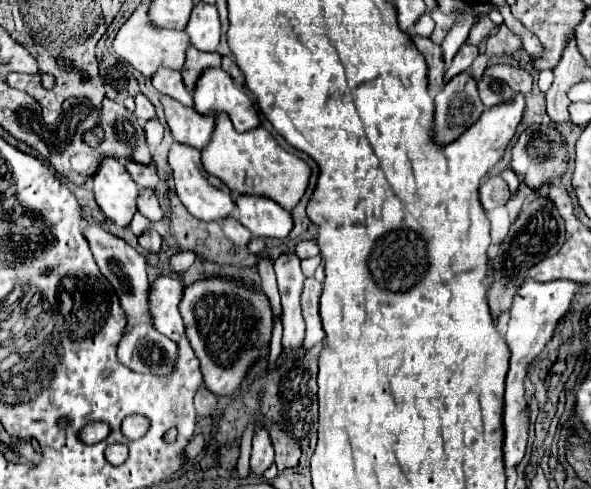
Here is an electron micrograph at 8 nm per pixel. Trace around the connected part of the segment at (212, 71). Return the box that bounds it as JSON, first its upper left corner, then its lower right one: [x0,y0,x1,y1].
[194,68,260,132]

